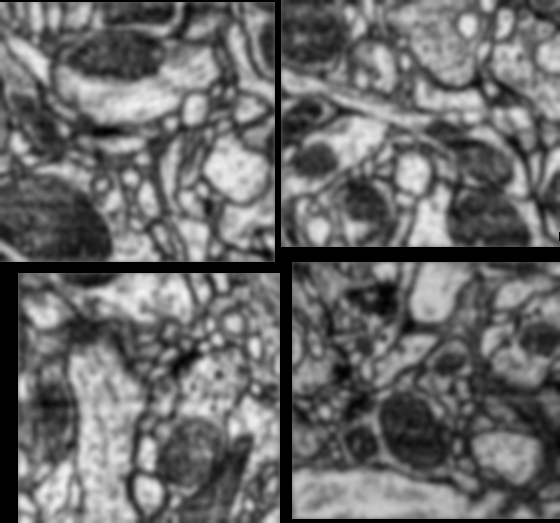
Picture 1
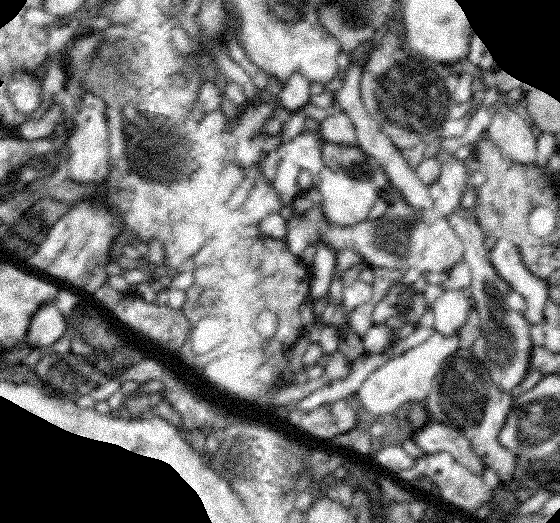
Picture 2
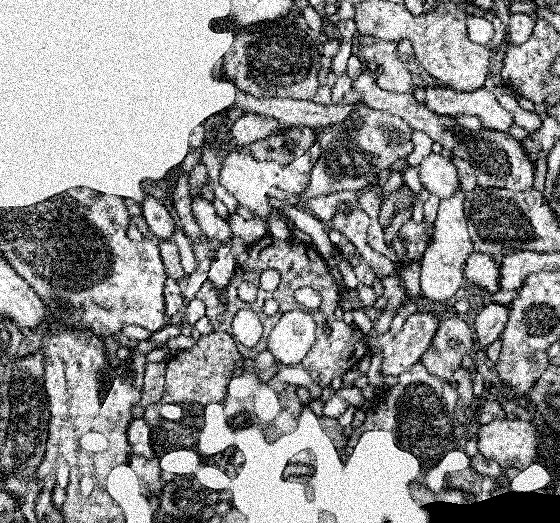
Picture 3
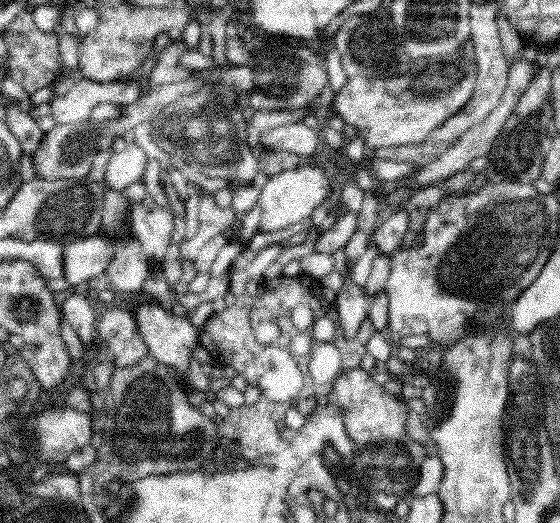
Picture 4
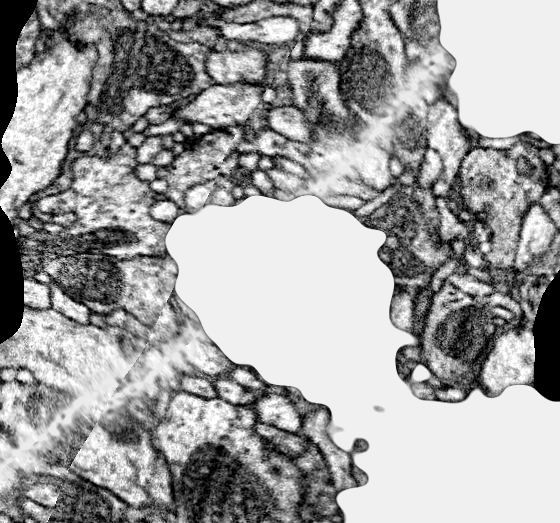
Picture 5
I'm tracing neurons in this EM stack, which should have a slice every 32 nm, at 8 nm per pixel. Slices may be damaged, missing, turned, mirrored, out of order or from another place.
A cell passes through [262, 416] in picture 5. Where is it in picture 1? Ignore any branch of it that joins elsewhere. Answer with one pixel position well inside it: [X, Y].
[147, 199]

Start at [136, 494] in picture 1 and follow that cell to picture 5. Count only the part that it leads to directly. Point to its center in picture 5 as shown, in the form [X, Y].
[30, 291]

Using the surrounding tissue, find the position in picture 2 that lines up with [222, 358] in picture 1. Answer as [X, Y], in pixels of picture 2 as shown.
[166, 317]

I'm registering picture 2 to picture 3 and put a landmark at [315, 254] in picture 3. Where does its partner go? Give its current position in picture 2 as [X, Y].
[306, 289]

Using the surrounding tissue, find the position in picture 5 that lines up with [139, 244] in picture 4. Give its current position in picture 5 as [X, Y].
[319, 144]

